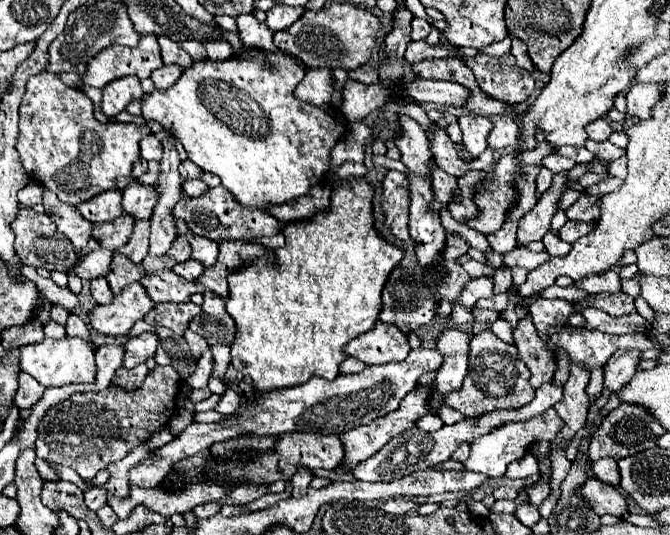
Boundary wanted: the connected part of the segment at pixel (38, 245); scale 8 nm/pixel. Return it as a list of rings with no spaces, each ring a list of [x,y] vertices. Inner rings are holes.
[[[22,207],[12,223],[12,229],[16,233],[16,253],[24,265],[44,267],[48,271],[68,271],[78,261],[74,245],[66,235],[58,231],[54,221],[46,213],[36,213],[34,209]]]

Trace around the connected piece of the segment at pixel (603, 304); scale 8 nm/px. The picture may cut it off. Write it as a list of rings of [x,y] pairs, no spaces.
[[[618,291],[616,295],[588,295],[584,301],[574,301],[574,313],[582,313],[586,307],[596,307],[612,317],[620,317],[634,311],[634,299]]]

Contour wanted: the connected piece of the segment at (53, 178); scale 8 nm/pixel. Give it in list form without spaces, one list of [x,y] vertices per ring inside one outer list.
[[[38,73],[26,81],[26,93],[20,105],[20,123],[18,123],[18,143],[16,151],[20,155],[22,167],[26,169],[32,181],[42,183],[58,195],[62,203],[76,205],[92,199],[108,189],[116,187],[116,177],[130,177],[134,161],[140,159],[138,143],[142,137],[150,135],[146,125],[136,123],[100,123],[94,117],[94,103],[86,97],[84,91],[66,87],[60,77],[54,73]]]

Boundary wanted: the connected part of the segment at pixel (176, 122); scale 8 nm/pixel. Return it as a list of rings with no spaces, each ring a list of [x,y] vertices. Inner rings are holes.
[[[252,49],[250,61],[246,59],[240,59],[240,57],[230,57],[226,61],[194,61],[190,69],[186,69],[182,73],[182,77],[172,85],[168,87],[166,91],[158,91],[154,89],[152,93],[144,95],[142,97],[142,117],[146,121],[156,121],[162,125],[162,131],[166,135],[172,135],[178,143],[184,145],[186,153],[188,153],[188,159],[194,161],[202,171],[208,171],[208,173],[214,173],[222,179],[222,185],[236,197],[236,201],[248,209],[262,209],[266,211],[268,205],[278,205],[278,203],[288,203],[292,199],[298,199],[302,195],[308,193],[308,189],[324,175],[324,171],[328,171],[328,161],[330,161],[330,149],[336,145],[336,141],[344,135],[346,131],[346,119],[340,111],[336,111],[336,107],[328,105],[326,107],[314,107],[314,105],[308,105],[308,103],[300,103],[296,97],[294,97],[294,89],[296,85],[300,83],[300,79],[304,77],[304,69],[292,59],[292,57],[284,57],[280,53],[272,53],[270,51],[264,51],[262,55],[261,50]],[[267,62],[273,64],[272,71],[264,69],[264,64]]]

